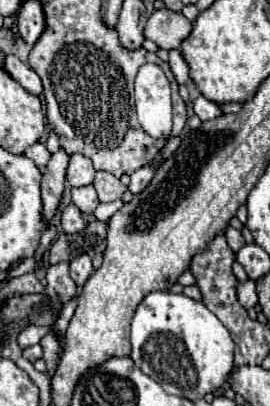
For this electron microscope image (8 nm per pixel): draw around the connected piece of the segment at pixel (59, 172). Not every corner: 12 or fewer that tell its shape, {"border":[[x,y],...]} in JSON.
{"border":[[51,156],[43,174],[43,220],[51,222],[65,188],[69,156]]}

